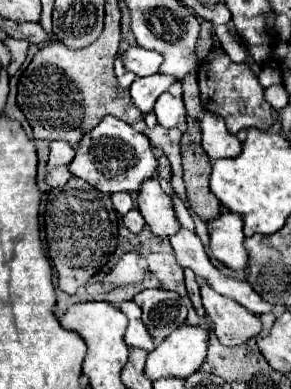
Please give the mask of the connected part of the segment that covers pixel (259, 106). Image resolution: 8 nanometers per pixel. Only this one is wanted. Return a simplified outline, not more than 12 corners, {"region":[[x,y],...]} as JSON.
{"region":[[228,54],[200,64],[204,110],[230,134],[274,122],[264,88]]}

